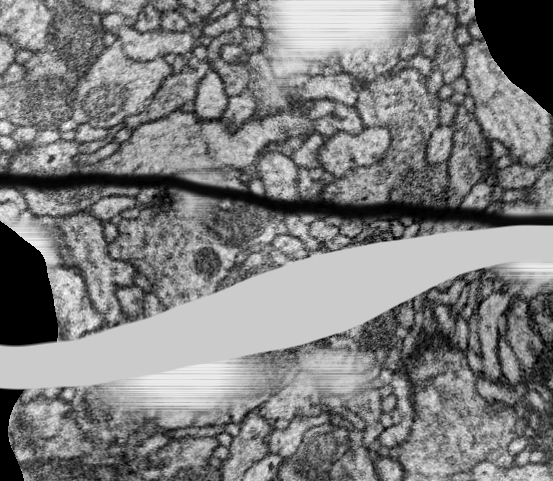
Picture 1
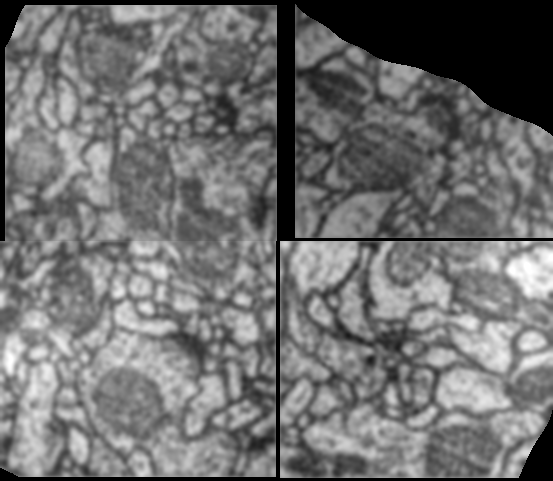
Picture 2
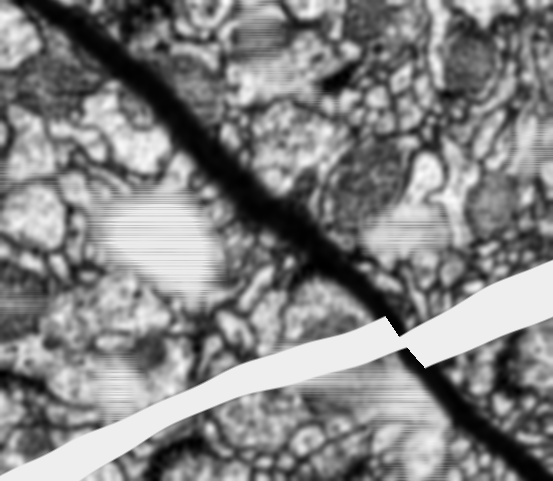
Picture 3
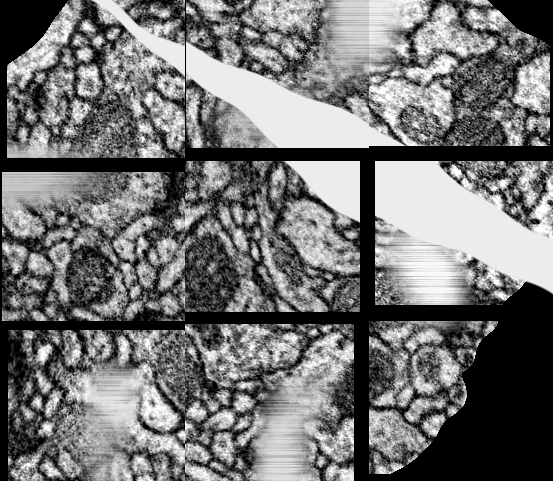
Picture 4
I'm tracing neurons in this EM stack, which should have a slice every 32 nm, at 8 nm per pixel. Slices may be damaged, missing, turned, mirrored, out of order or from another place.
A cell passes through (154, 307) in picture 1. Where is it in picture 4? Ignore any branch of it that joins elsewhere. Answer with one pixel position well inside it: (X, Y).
(243, 403)

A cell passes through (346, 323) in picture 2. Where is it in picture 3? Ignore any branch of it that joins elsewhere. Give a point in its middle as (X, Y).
(175, 182)

